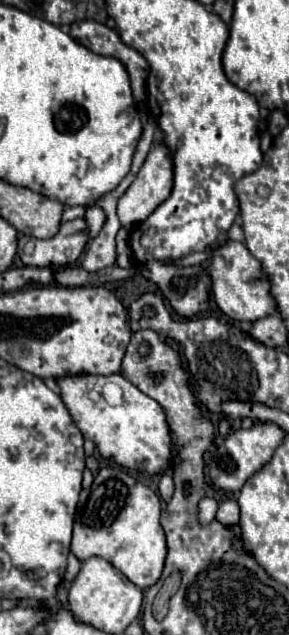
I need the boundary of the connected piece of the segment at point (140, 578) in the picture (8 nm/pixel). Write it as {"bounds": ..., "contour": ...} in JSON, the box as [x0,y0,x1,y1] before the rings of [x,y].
{"bounds":[71,468,165,590],"contour":[[[101,468],[91,484],[91,494],[81,510],[77,510],[73,524],[71,552],[77,560],[99,556],[121,570],[141,590],[153,586],[165,564],[165,534],[159,524],[161,502],[157,494],[145,484],[131,478],[121,468]]]}

